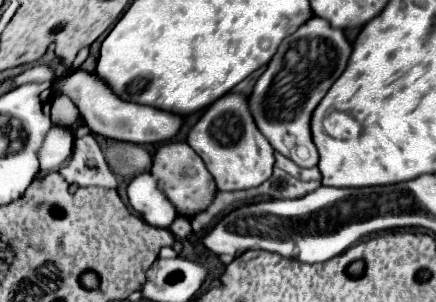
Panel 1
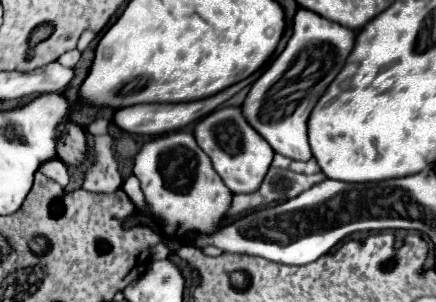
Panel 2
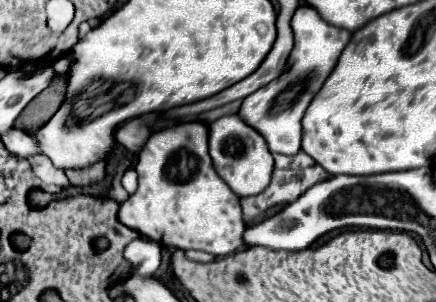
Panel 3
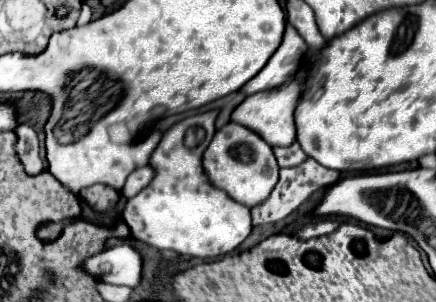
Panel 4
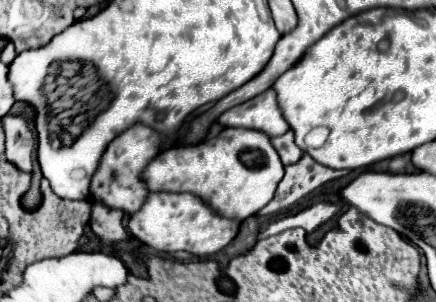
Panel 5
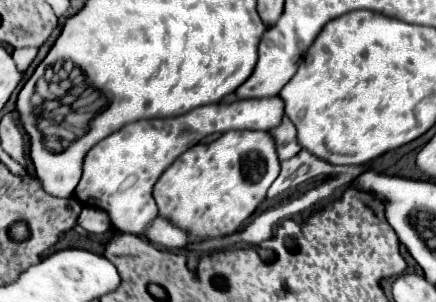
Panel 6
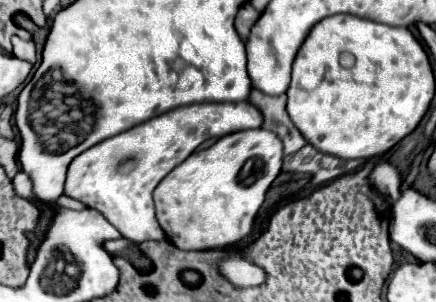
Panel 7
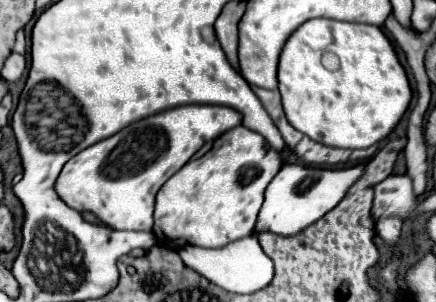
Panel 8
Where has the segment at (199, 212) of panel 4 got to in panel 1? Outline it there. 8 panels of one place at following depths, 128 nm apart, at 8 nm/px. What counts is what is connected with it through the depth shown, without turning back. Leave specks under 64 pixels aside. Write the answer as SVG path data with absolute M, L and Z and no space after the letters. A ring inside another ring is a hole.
M172 142L160 146L154 154L150 172L162 180L168 198L178 206L178 214L196 216L198 212L206 210L216 196L216 184L212 180L212 174L206 170L200 156L196 156L196 152L186 142Z

